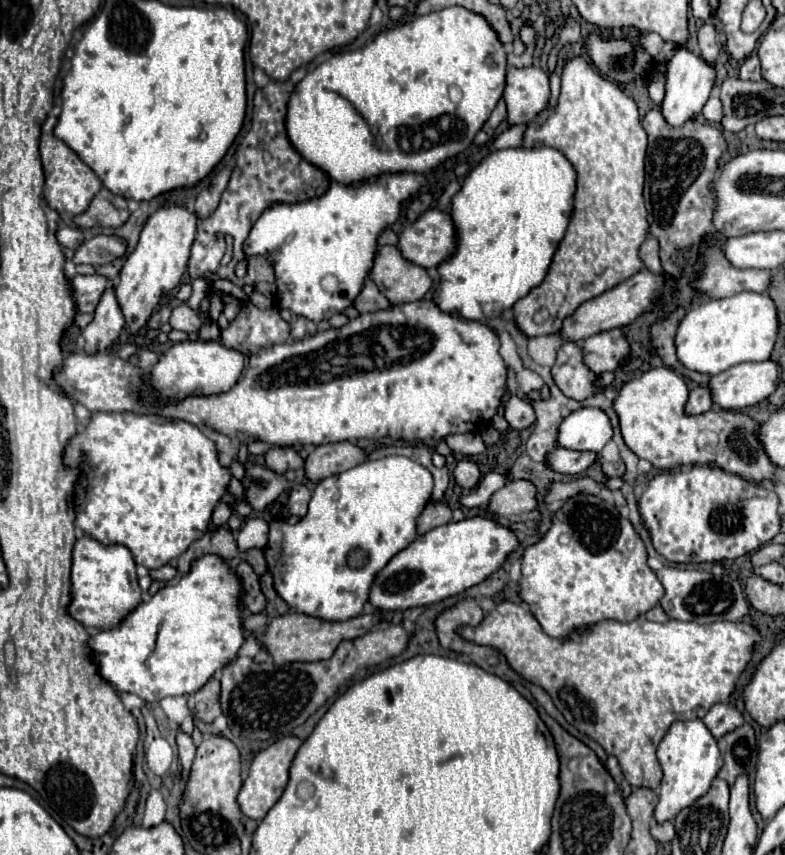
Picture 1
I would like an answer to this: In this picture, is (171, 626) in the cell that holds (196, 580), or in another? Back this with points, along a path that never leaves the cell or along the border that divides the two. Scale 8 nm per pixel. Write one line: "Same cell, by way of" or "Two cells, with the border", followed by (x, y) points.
Same cell, by way of (187, 583), (183, 608)

